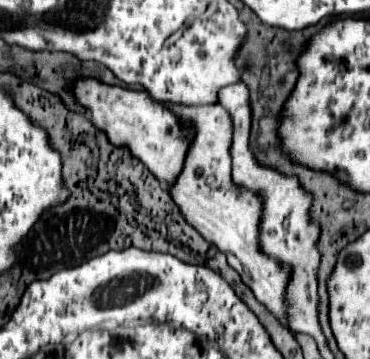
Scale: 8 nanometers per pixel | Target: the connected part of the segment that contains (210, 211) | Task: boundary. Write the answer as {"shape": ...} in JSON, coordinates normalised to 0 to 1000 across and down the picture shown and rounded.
{"shape":[[[441,287],[468,320],[489,331],[489,343],[522,348],[522,387],[511,398],[500,460],[478,499],[451,521],[462,554],[484,577],[495,610],[532,638],[565,677],[576,677],[592,699],[614,710],[619,738],[651,766],[657,788],[678,799],[689,827],[738,866],[776,905],[770,889],[770,799],[781,749],[722,710],[705,710],[695,688],[695,610],[705,604],[705,554],[678,532],[630,515],[624,499],[624,443],[619,443],[619,398],[624,398],[624,343],[619,315],[597,292],[489,292],[489,287]]]}

